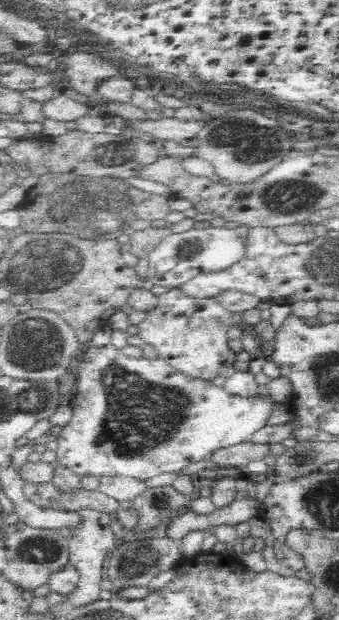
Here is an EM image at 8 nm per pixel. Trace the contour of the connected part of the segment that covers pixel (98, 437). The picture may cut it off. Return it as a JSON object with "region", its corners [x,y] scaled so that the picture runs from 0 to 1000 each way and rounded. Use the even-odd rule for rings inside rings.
{"region":[[[316,553],[316,556],[298,556],[298,560],[268,558],[254,565],[242,579],[227,585],[227,608],[221,611],[224,627],[221,631],[221,656],[215,663],[215,676],[209,676],[198,685],[183,692],[171,692],[168,703],[168,723],[162,726],[162,752],[168,760],[201,756],[236,771],[280,769],[280,773],[310,771],[357,771],[357,773],[401,773],[404,776],[434,776],[457,766],[475,766],[478,763],[528,761],[531,758],[552,755],[566,747],[581,747],[605,737],[617,737],[617,732],[652,721],[676,721],[711,713],[729,713],[740,697],[749,697],[761,689],[770,689],[785,682],[788,673],[799,668],[796,642],[770,642],[764,639],[740,642],[717,642],[702,637],[687,637],[670,632],[661,624],[634,623],[625,613],[602,613],[599,610],[566,610],[540,597],[516,595],[510,589],[475,582],[475,579],[428,579],[419,577],[383,577],[345,563],[333,553]]]}

